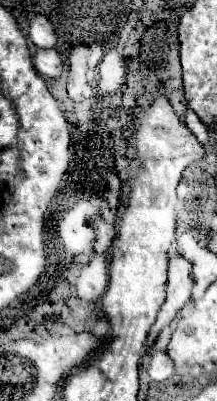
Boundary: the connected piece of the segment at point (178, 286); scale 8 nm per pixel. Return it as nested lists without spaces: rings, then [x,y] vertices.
[[[175,254],[175,256],[169,256],[169,282],[167,282],[167,300],[163,302],[161,310],[159,310],[159,316],[155,320],[155,324],[151,326],[149,330],[149,336],[147,336],[147,348],[151,348],[159,336],[159,332],[169,326],[177,312],[191,300],[191,294],[193,294],[193,286],[195,286],[195,280],[191,276],[191,262],[185,260],[183,256]]]

